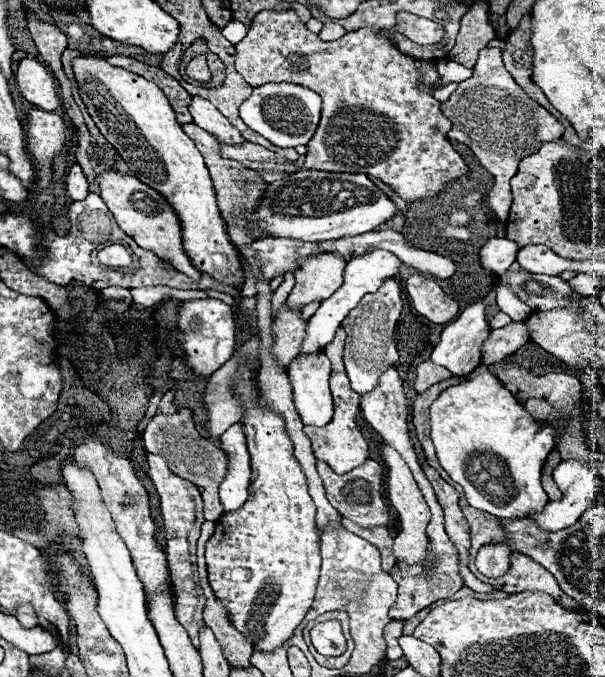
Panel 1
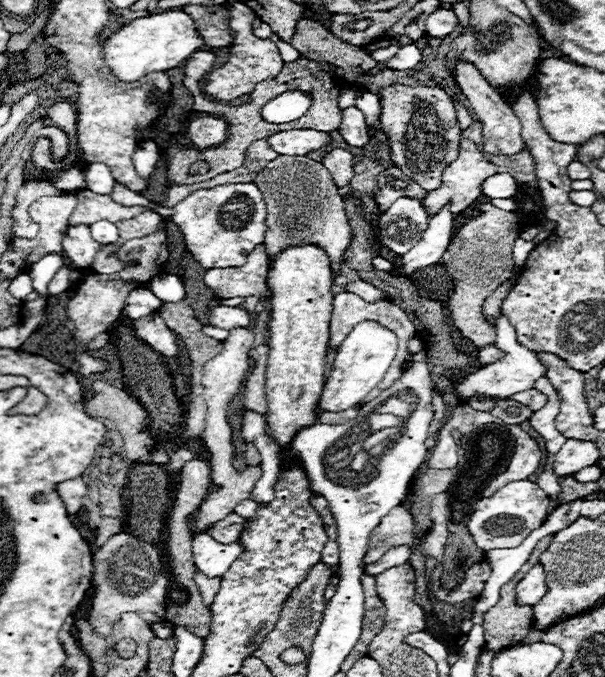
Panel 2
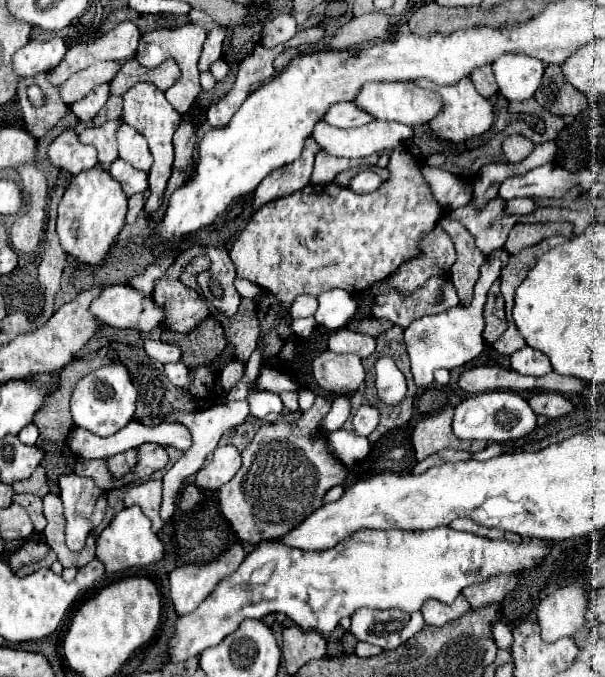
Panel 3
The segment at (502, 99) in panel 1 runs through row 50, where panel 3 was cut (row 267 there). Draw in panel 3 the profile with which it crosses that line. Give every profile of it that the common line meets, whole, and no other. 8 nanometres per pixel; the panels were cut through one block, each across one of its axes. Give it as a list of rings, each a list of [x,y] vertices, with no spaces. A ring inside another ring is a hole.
[[[486,258],[484,266],[480,268],[478,284],[474,286],[474,298],[468,306],[458,304],[458,306],[450,308],[450,312],[442,312],[442,314],[434,314],[434,316],[422,316],[422,318],[414,320],[404,330],[410,366],[412,366],[414,382],[418,386],[430,386],[434,382],[434,370],[438,370],[438,368],[446,368],[446,370],[460,368],[466,362],[474,360],[484,350],[484,338],[482,338],[484,316],[482,316],[482,310],[484,310],[486,294],[488,294],[490,286],[500,276],[500,268],[502,268],[502,262],[498,258],[494,258],[494,260]]]

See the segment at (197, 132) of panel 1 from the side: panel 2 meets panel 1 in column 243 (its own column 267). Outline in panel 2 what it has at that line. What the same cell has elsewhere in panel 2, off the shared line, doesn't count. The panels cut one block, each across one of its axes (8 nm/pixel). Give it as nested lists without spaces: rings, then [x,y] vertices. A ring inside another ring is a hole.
[[[278,154],[278,158],[272,160],[256,176],[254,184],[260,188],[268,208],[264,236],[266,254],[272,258],[290,244],[318,244],[330,256],[334,274],[340,274],[342,254],[350,246],[352,230],[344,212],[344,198],[340,196],[338,186],[332,182],[330,172],[320,162],[310,160],[308,156]]]

